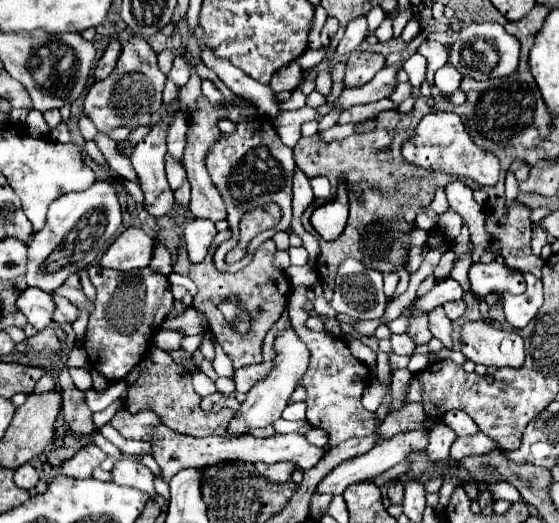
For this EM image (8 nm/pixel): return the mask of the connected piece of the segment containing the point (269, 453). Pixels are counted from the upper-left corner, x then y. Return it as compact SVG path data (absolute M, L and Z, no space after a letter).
M159 423L151 427L151 447L153 447L153 459L161 467L161 479L165 483L171 481L171 477L187 467L207 467L213 463L229 463L229 461L247 461L247 463L279 463L279 461L293 461L301 471L309 471L311 467L317 465L317 461L325 455L325 449L313 447L311 443L305 441L305 437L297 433L289 435L273 435L273 437L253 437L253 435L243 435L243 437L187 437L171 431L167 425Z

